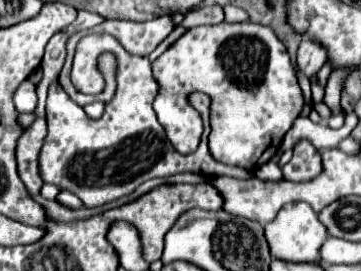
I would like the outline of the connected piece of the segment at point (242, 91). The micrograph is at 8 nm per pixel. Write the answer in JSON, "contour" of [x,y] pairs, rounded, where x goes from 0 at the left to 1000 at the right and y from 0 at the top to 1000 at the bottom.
{"contour":[[[612,81],[601,96],[529,103],[485,162],[474,162],[418,244],[424,288],[440,310],[424,402],[482,546],[501,568],[529,568],[546,554],[551,509],[562,494],[562,443],[551,413],[524,384],[524,351],[535,339],[568,339],[584,354],[579,554],[596,590],[640,613],[712,627],[717,613],[745,598],[773,554],[789,487],[828,428],[845,376],[795,177],[762,133],[756,111],[706,81],[662,81],[662,89]]]}

